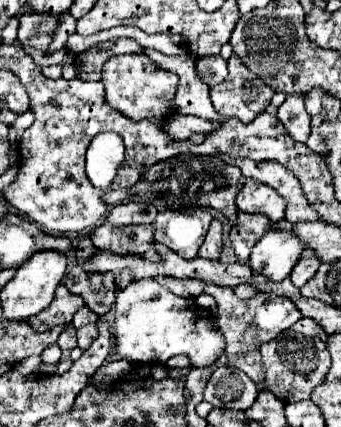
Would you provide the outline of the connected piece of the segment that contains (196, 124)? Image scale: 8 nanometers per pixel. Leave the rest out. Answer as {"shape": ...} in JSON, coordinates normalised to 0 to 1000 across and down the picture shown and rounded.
{"shape":[[[522,267],[504,290],[487,300],[493,319],[504,319],[510,328],[551,328],[557,314],[587,309],[587,314],[616,314],[628,309],[628,300],[651,295],[651,281],[592,281],[581,272],[534,272]]]}

